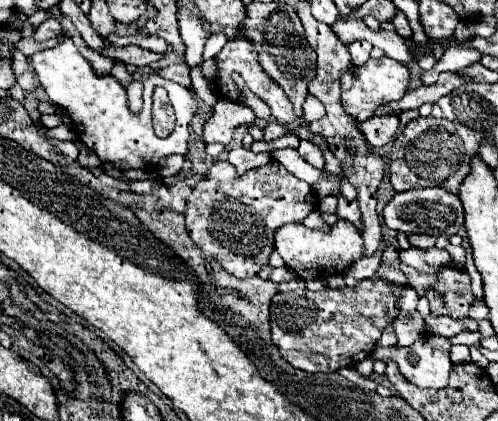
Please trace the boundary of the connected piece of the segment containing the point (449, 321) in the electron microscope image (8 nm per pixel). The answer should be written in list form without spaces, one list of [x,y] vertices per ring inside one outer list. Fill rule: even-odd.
[[[428,315],[426,317],[426,333],[434,333],[434,335],[442,335],[442,337],[454,337],[462,331],[477,331],[478,321],[466,317],[462,321],[458,319],[452,319],[452,317],[434,317],[434,315]]]

